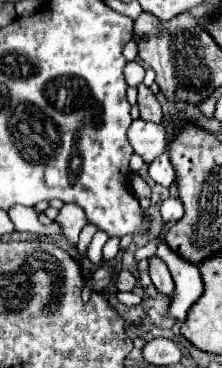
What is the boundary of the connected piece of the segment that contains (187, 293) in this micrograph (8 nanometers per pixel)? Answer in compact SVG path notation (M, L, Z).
M166 241L158 243L156 253L166 261L174 279L174 293L170 297L170 305L166 313L176 321L184 321L186 309L190 309L190 305L202 295L202 279L198 267L182 259L174 249L166 245Z

